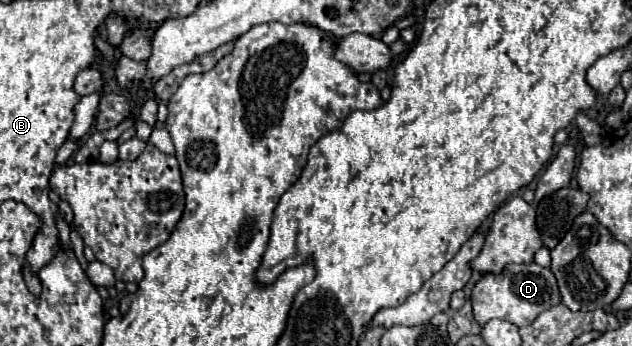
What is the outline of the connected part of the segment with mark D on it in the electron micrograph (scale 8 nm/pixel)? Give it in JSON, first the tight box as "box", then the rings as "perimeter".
{"box":[472,264,560,326],"perimeter":[[[508,264],[498,274],[484,274],[472,290],[472,310],[480,326],[492,318],[512,322],[516,326],[528,326],[540,312],[560,304],[560,292],[550,268],[530,264]]]}

